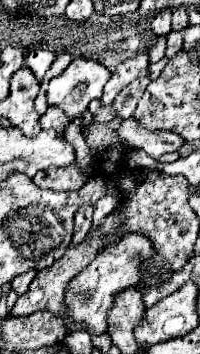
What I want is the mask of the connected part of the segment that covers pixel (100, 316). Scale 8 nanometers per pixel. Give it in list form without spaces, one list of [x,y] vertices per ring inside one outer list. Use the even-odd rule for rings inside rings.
[[[130,232],[130,234],[122,236],[122,240],[114,246],[106,246],[106,250],[102,254],[98,254],[94,258],[94,262],[90,266],[86,266],[70,282],[70,290],[66,290],[66,304],[70,306],[70,316],[76,322],[84,322],[84,326],[96,334],[106,332],[108,312],[114,306],[116,294],[126,288],[132,288],[140,282],[142,268],[150,260],[152,252],[154,252],[152,240],[146,234],[138,234],[138,232]],[[86,294],[88,294],[88,300],[86,300]]]

